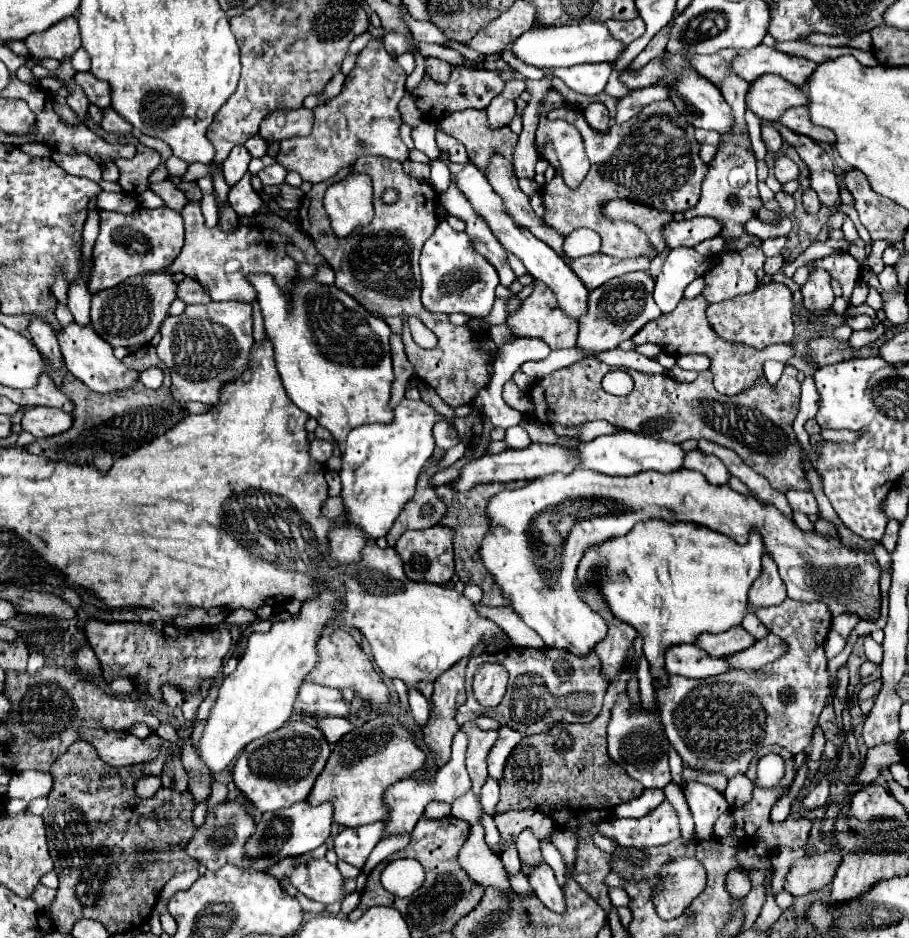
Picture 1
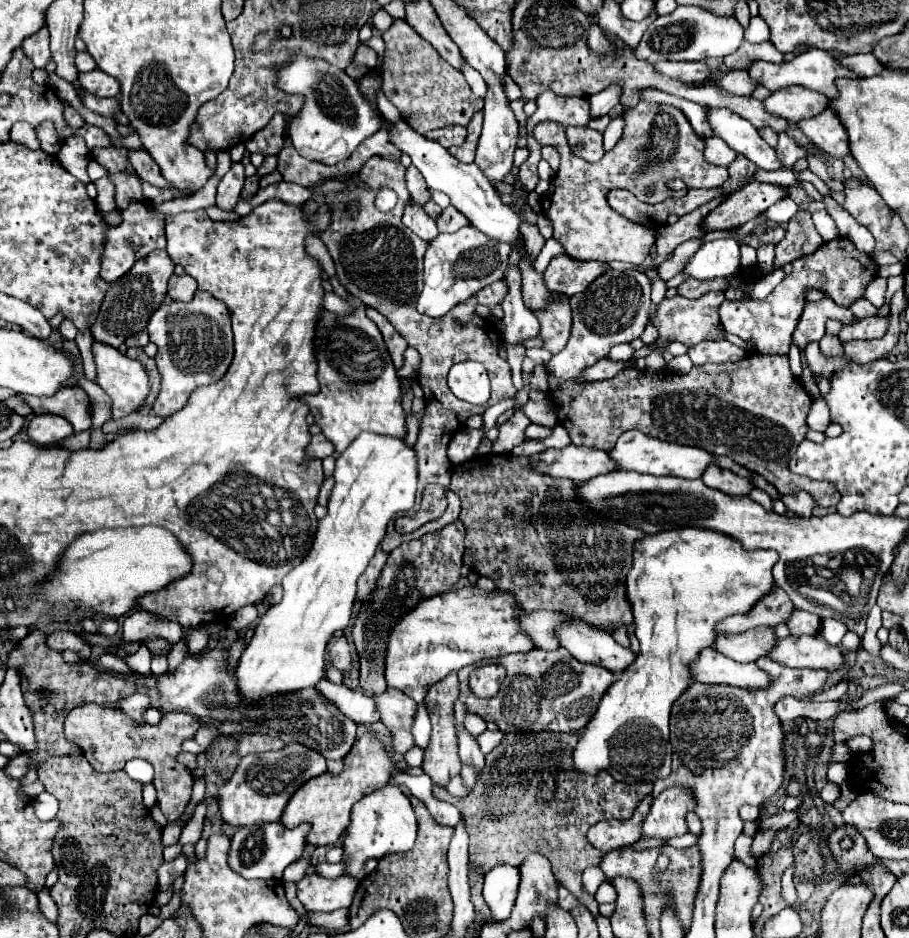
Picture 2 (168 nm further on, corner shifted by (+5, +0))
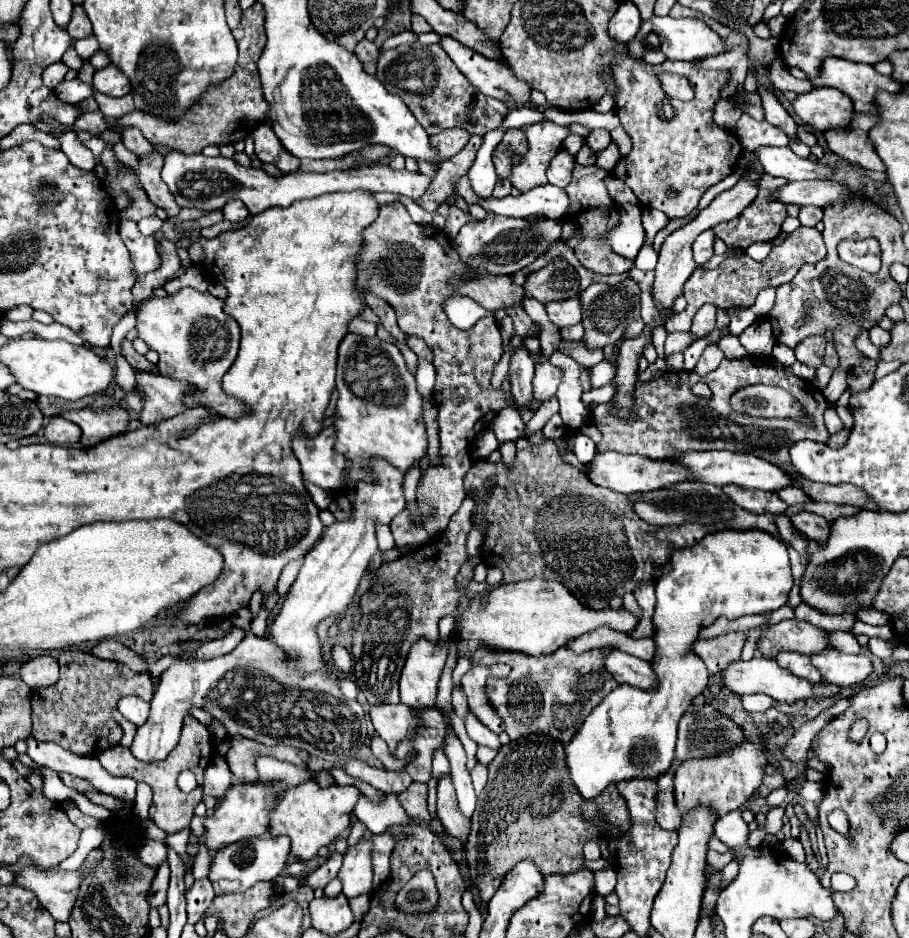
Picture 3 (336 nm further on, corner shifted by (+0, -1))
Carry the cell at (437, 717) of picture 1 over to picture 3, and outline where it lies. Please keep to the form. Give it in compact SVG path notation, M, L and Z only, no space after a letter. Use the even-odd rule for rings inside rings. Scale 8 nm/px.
M450 775L442 777L438 783L438 819L442 821L446 833L454 839L458 839L462 845L466 845L470 835L470 819L466 819L456 801L456 791L450 781Z

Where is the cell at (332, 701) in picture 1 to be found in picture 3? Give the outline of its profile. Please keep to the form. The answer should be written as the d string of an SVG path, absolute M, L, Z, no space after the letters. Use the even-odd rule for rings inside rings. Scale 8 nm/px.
M376 705L370 709L370 717L376 733L386 741L390 755L396 751L396 745L404 739L412 739L422 727L422 721L416 717L414 709L406 705Z

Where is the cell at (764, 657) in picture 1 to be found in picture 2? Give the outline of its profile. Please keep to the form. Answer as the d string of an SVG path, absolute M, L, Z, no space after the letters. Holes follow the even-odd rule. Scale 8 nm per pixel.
M821 634L813 638L779 638L767 656L791 668L823 668L827 672L843 664L841 648L831 646Z

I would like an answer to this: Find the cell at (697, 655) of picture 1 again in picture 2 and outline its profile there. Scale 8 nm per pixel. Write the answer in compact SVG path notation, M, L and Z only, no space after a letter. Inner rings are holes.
M703 648L699 656L689 664L691 678L703 684L731 684L739 688L767 688L771 678L757 668L755 662L735 662L715 648Z

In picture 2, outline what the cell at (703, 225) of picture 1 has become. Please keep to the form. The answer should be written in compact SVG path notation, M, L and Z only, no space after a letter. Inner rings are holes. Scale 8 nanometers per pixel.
M751 180L741 190L727 196L723 204L719 204L713 212L709 212L701 228L705 232L713 230L731 230L737 228L755 216L759 216L763 210L767 210L771 204L775 204L779 198L787 196L787 188L777 184L761 184Z

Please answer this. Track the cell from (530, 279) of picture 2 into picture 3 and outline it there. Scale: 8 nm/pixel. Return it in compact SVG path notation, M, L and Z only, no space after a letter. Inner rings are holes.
M568 299L568 301L554 301L548 303L546 307L548 317L554 325L558 327L570 327L582 321L582 307L580 307L580 299Z

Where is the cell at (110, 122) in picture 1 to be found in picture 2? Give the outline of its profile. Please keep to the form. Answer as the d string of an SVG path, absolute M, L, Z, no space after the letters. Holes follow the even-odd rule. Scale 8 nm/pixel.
M85 92L85 96L83 96L83 104L85 104L89 110L93 110L95 114L109 116L109 118L111 118L115 112L121 110L117 98L97 98L97 96L91 96L91 94L87 94L87 92Z

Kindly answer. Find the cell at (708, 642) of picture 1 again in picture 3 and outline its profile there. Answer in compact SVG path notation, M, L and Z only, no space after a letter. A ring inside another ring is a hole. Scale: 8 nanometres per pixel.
M796 619L772 625L760 641L764 641L764 649L758 649L762 657L776 657L778 651L800 651L812 655L822 653L826 649L834 649L828 631L818 629L808 621Z

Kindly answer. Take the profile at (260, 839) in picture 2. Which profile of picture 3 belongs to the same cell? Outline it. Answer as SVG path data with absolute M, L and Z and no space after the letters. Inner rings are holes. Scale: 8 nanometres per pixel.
M254 837L248 841L232 843L220 849L210 865L210 881L214 885L216 895L228 895L228 893L242 893L250 889L258 881L274 881L284 869L286 869L286 859L290 853L290 841L288 837Z

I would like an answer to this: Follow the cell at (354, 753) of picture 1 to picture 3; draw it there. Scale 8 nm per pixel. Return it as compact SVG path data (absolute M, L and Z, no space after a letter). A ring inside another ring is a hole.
M304 781L292 789L280 793L276 807L270 811L270 835L286 835L292 841L290 853L300 861L310 861L316 857L320 847L328 847L336 841L350 825L350 813L360 797L356 787L320 787L316 781Z

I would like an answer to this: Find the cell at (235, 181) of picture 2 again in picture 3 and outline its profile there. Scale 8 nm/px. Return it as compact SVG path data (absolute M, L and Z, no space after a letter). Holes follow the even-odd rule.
M228 201L228 207L224 207L224 217L232 223L242 223L248 217L248 209L244 209L242 201Z

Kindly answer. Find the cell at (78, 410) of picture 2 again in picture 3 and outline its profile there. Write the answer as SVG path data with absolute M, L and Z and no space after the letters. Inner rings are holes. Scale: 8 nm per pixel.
M78 409L62 413L64 419L76 423L82 429L82 449L90 449L116 435L130 431L130 415L126 409Z

